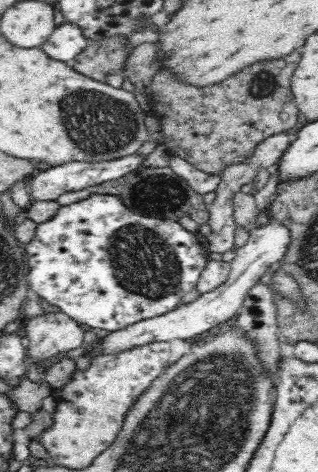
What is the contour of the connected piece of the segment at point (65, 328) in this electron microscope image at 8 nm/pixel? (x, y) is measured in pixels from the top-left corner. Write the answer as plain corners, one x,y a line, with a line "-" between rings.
46,312
27,318
25,324
28,344
26,362
40,362
61,352
80,347
84,338
84,327
66,313

